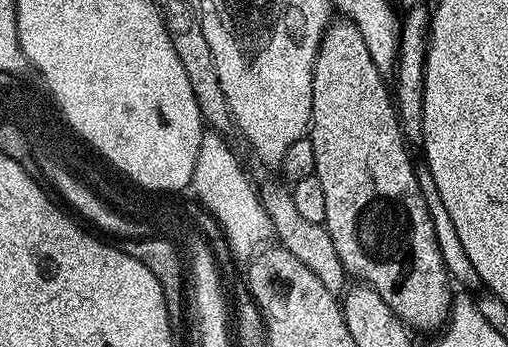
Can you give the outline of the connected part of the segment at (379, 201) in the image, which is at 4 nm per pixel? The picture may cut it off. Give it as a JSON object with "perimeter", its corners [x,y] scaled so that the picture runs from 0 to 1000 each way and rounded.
{"perimeter":[[[654,61],[638,92],[636,112],[628,118],[628,159],[620,164],[616,300],[612,303],[612,357],[608,366],[608,395],[616,415],[616,450],[620,452],[618,499],[624,507],[624,519],[632,519],[632,545],[640,550],[640,648],[648,680],[656,680],[656,715],[663,715],[663,738],[671,749],[677,778],[683,781],[693,804],[699,801],[713,821],[736,836],[740,853],[762,876],[770,896],[811,954],[825,951],[831,939],[843,939],[844,948],[862,954],[878,931],[880,911],[888,899],[888,873],[892,867],[892,844],[888,847],[890,816],[884,810],[876,761],[868,749],[868,726],[860,715],[860,680],[852,657],[848,614],[837,588],[825,522],[817,504],[821,478],[819,470],[809,470],[809,455],[801,447],[801,421],[793,412],[797,378],[787,354],[764,239],[762,248],[754,239],[760,236],[758,219],[734,184],[734,161],[726,161],[726,138],[719,138],[719,115],[711,115],[711,92],[687,61],[659,61]]]}

